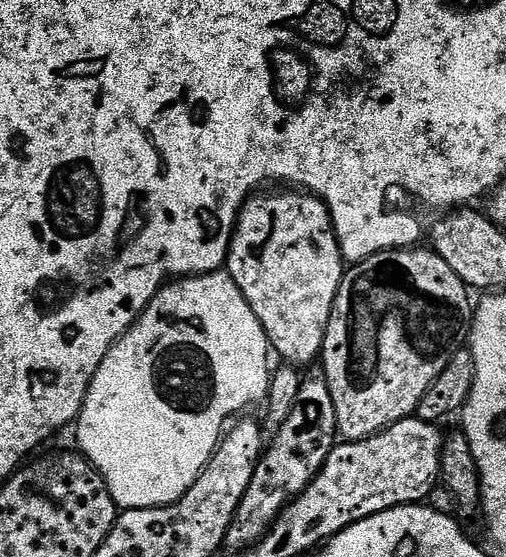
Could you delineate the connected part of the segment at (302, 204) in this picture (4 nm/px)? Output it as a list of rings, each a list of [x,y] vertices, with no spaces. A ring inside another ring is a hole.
[[[285,191],[289,193],[265,193],[254,195],[249,198],[241,207],[241,213],[237,216],[237,227],[233,230],[233,242],[229,244],[229,260],[227,262],[227,272],[232,277],[233,282],[239,287],[241,294],[247,299],[251,311],[259,319],[265,334],[269,336],[269,344],[272,352],[282,357],[282,362],[293,367],[309,367],[321,356],[321,348],[325,342],[325,332],[329,316],[335,303],[335,295],[341,286],[341,279],[345,276],[346,266],[343,264],[341,256],[341,244],[337,242],[337,231],[333,228],[333,216],[320,197],[314,197],[308,191]]]

